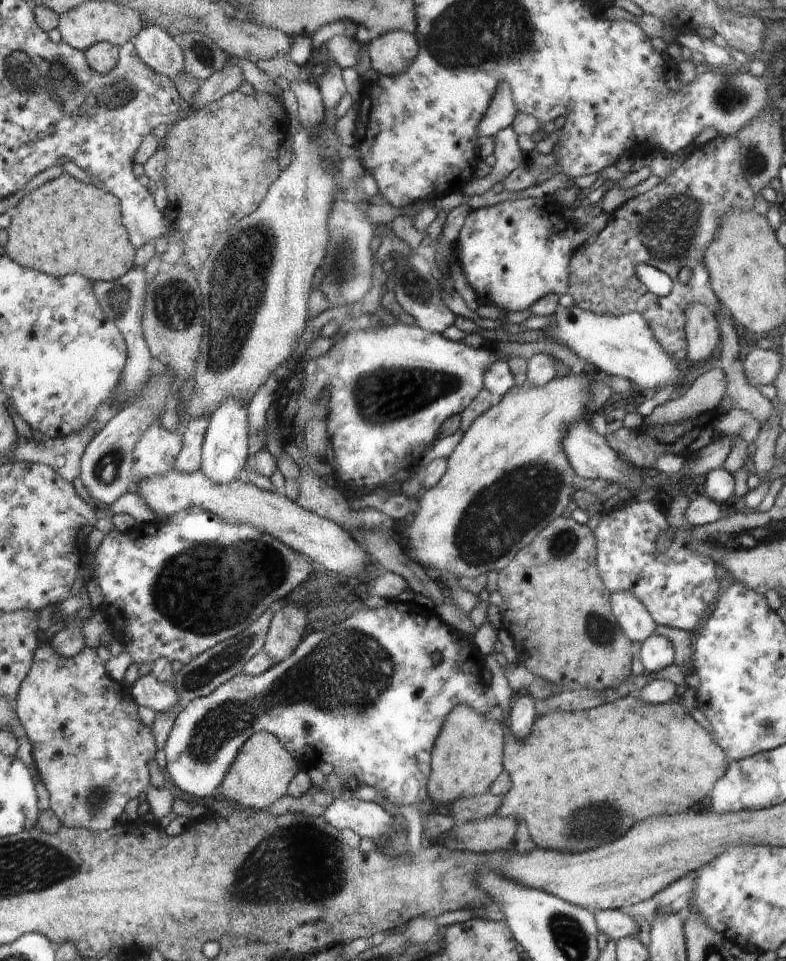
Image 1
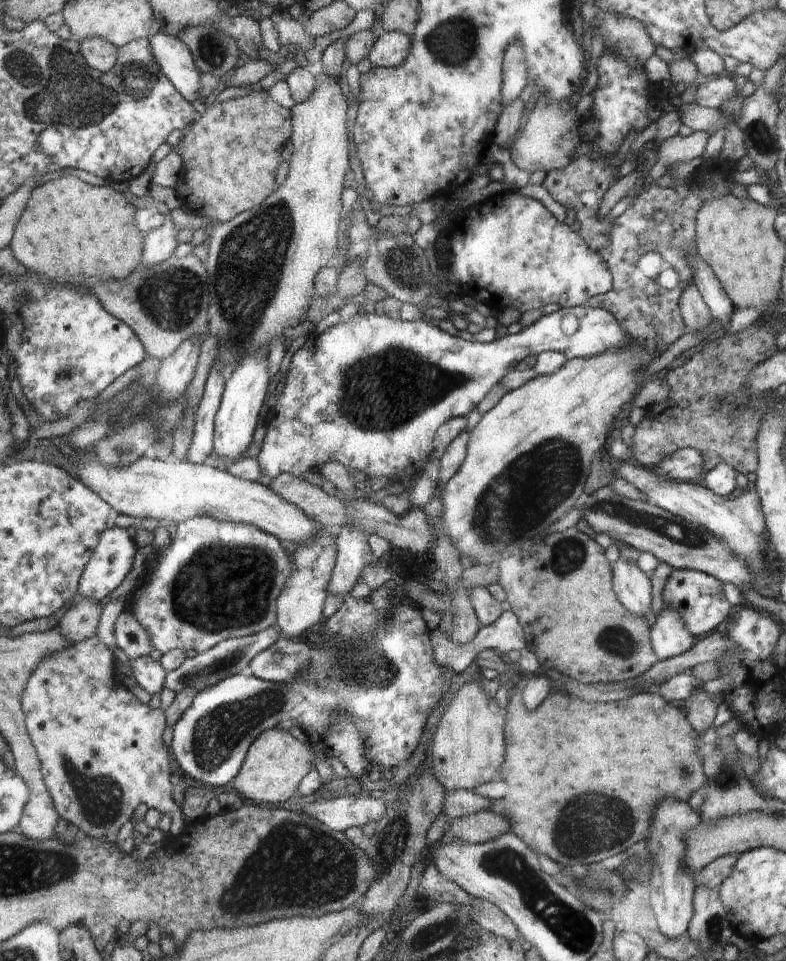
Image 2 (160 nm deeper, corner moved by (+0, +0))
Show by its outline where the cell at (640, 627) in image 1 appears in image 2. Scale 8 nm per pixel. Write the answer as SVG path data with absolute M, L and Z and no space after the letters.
M620 556L613 564L616 596L624 602L624 608L634 612L637 617L644 615L650 608L652 585L650 577L637 565L634 556Z

